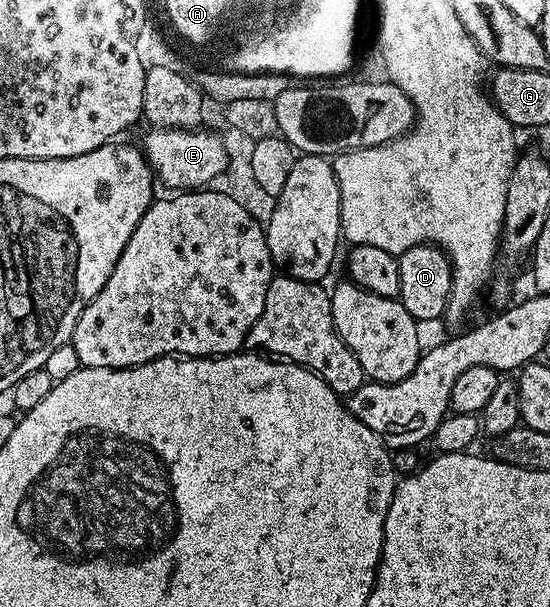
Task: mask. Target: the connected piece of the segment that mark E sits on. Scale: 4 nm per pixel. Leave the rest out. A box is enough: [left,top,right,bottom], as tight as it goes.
[144,128,226,192]

